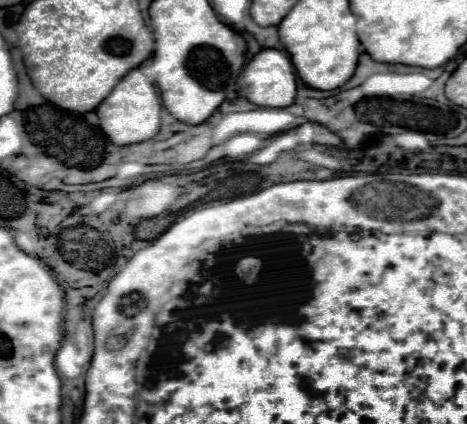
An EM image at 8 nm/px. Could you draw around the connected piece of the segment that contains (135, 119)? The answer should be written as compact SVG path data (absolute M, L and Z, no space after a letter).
M132 69L128 71L128 75L120 79L120 83L112 89L112 93L98 105L96 113L102 131L114 145L132 145L132 143L148 141L158 133L160 109L162 105L156 87L142 75L140 69Z

